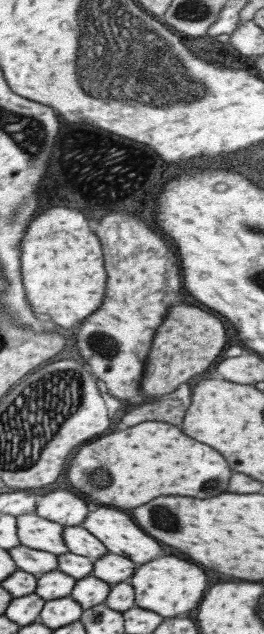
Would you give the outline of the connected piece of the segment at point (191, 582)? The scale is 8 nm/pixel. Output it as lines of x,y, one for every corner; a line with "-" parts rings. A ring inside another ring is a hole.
175,556
155,558
149,564
143,564
129,579
129,582
134,588
134,604
164,618
175,618
179,614
191,612
193,608
199,606
207,590
205,572
199,566
179,560

